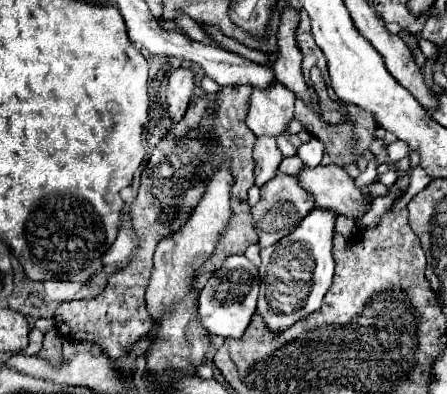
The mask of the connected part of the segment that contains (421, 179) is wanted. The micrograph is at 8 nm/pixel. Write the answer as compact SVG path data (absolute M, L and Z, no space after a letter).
M417 166L413 169L410 184L406 193L398 200L396 200L392 206L393 210L402 210L407 207L408 202L416 195L418 192L423 190L431 181L431 178L424 172L424 170Z

